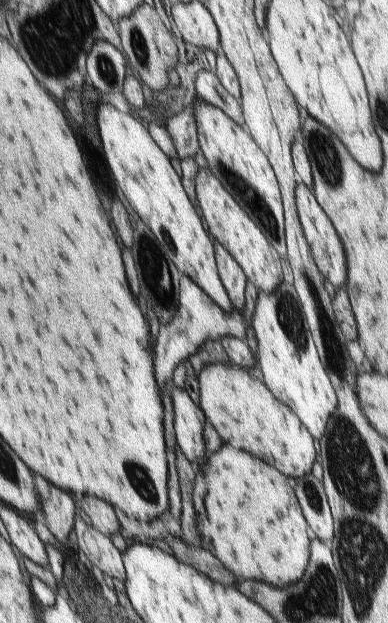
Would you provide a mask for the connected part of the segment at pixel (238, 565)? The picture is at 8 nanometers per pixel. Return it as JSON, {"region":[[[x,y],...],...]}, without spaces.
{"region":[[[230,443],[222,444],[218,453],[207,455],[208,461],[196,470],[193,489],[193,504],[196,510],[198,535],[203,545],[212,545],[212,552],[220,563],[236,573],[238,579],[260,579],[274,587],[288,587],[300,581],[310,559],[308,522],[287,475],[266,465],[264,460],[236,449]]]}

